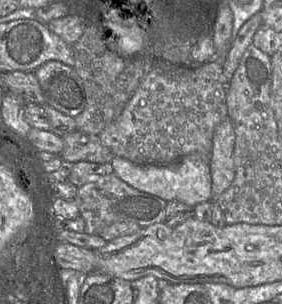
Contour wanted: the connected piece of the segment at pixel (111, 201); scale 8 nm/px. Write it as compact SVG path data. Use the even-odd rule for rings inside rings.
M114 172L95 176L79 187L74 200L79 207L80 215L85 220L85 232L91 235L100 236L103 229L116 222L134 222L144 228L165 220L166 201L134 189L122 181Z

